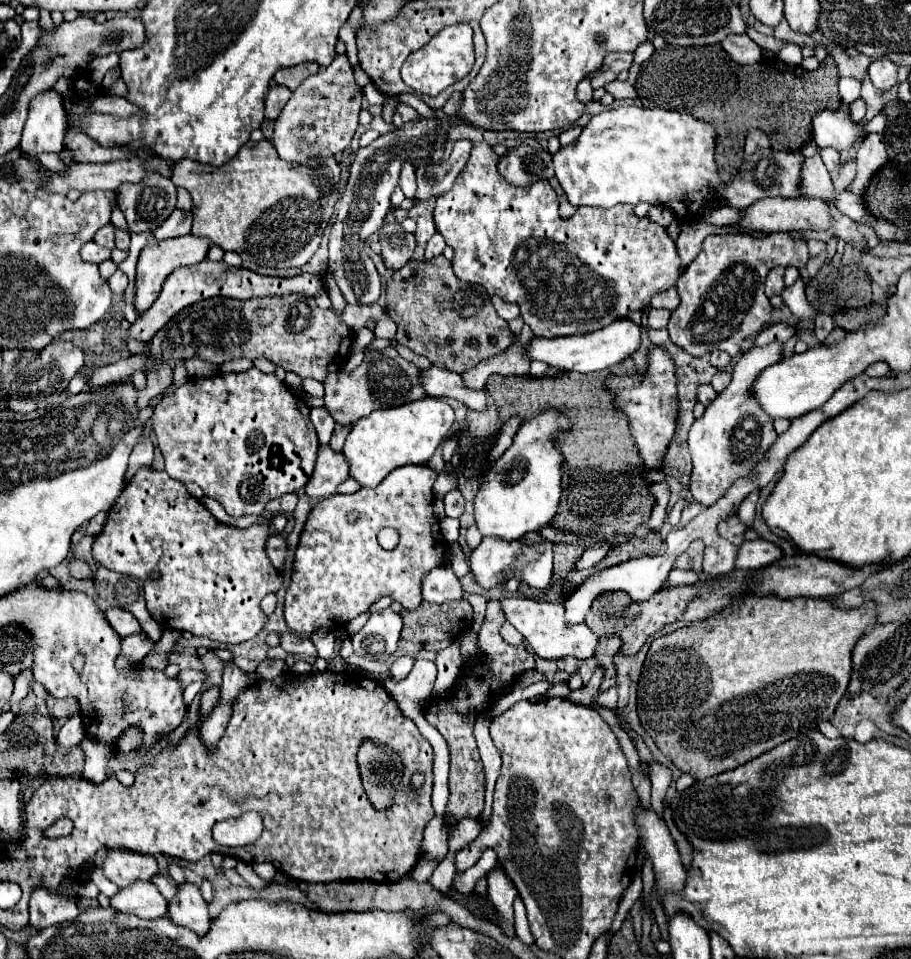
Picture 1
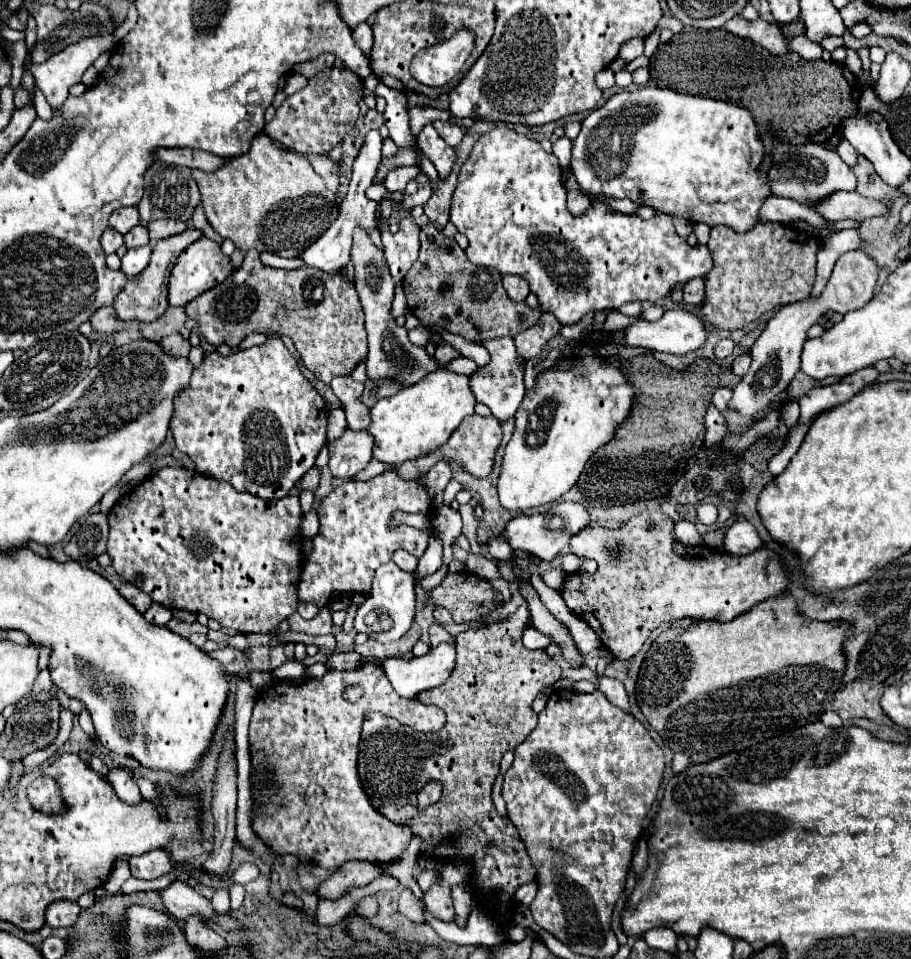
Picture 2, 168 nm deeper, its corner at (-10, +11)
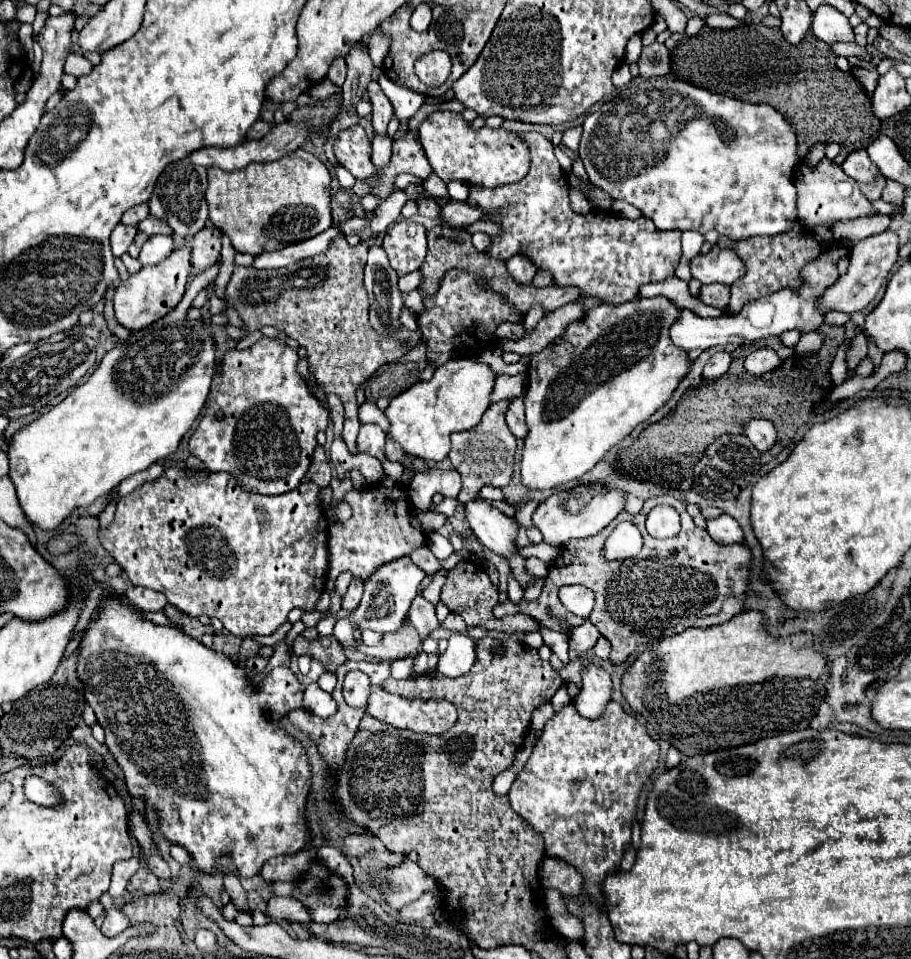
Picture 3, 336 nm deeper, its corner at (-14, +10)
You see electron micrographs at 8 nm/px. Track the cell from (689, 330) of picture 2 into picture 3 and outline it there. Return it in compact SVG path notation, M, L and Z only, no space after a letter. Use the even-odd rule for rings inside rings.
M832 245L828 249L822 251L820 259L814 261L814 263L808 263L802 271L802 277L804 277L804 285L798 293L790 291L790 289L782 289L778 293L772 293L768 295L766 299L756 299L752 303L748 303L742 313L738 315L720 315L720 317L698 317L694 315L690 309L684 309L680 313L680 317L674 321L674 325L670 327L670 341L690 353L694 349L710 349L710 347L722 347L722 345L742 345L742 343L752 343L752 341L758 341L758 339L764 339L764 337L770 337L770 335L780 335L782 331L788 331L788 329L800 329L800 331L814 331L822 325L824 321L824 315L820 315L814 307L814 299L828 287L832 285L836 279L838 279L838 269L836 269L836 259L842 257L846 253L846 247L842 245Z

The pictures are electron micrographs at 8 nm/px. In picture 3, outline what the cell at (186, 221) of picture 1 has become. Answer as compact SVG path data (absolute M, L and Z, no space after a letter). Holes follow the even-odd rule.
M148 217L142 223L138 223L138 229L142 233L146 233L148 237L150 235L172 235L170 227L166 227L166 223L162 223L160 219L154 219L154 217Z

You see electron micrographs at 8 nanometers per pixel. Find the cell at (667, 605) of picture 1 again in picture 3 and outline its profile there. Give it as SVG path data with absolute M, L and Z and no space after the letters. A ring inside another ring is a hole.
M660 495L654 499L648 499L642 507L642 511L628 521L632 521L644 537L644 547L640 555L626 563L606 563L600 557L600 549L606 541L606 537L612 533L616 521L624 521L624 513L620 513L608 527L604 527L594 537L584 539L572 539L564 551L562 557L552 565L550 577L546 579L546 585L542 589L542 595L536 601L528 603L522 601L520 605L514 605L510 601L498 603L494 607L496 617L504 617L508 613L526 613L534 617L536 621L542 621L546 627L560 631L560 621L568 621L572 627L578 627L584 623L582 617L570 613L562 601L558 599L558 591L564 585L586 585L596 595L596 605L588 617L588 621L606 637L610 639L612 651L610 661L614 665L624 663L642 643L650 641L650 631L660 631L660 637L668 637L674 633L682 633L688 627L710 627L720 625L724 621L730 621L738 613L742 613L742 599L746 599L746 583L750 575L752 565L752 553L746 545L718 545L710 535L706 535L704 529L696 527L692 517L686 513L686 505L674 497ZM668 503L672 505L682 521L682 529L676 537L658 541L652 539L644 529L646 513L660 505ZM580 561L590 563L590 581L558 581L558 569L560 577L564 577L564 567L568 563L578 565Z

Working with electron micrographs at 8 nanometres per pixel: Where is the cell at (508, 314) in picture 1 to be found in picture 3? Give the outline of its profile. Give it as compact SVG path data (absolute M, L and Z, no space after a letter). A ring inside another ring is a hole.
M512 257L506 261L506 267L508 267L508 273L512 275L512 279L518 283L518 285L530 285L534 275L536 275L536 267L532 261L528 261L526 257Z

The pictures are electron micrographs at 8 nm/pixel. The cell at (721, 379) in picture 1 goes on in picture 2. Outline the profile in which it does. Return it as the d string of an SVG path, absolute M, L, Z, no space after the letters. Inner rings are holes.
M742 354L742 356L734 358L734 364L732 364L734 374L736 374L736 376L744 376L744 374L748 372L748 368L750 368L750 362L752 362L750 354Z

